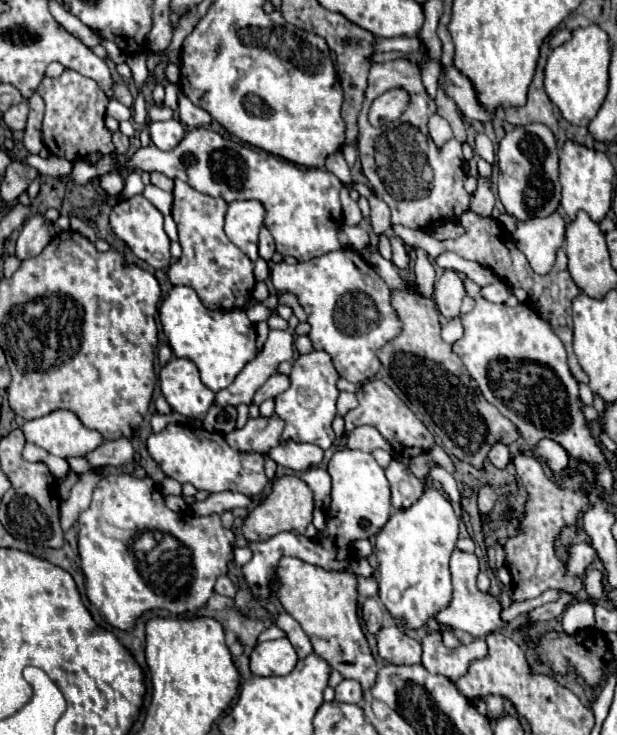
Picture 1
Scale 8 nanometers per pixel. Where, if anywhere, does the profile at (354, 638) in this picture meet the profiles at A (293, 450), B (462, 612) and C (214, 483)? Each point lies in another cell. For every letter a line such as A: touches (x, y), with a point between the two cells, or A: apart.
A: apart
B: apart
C: apart

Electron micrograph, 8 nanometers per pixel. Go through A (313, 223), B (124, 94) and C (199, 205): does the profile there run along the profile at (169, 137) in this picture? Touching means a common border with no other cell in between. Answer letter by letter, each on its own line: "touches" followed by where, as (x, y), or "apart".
A: touches (168, 149)
B: apart
C: apart

